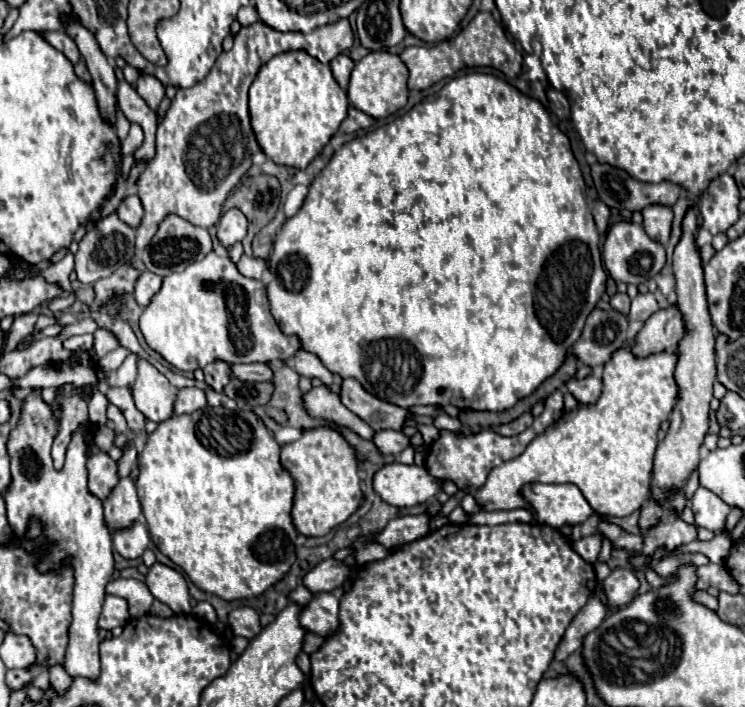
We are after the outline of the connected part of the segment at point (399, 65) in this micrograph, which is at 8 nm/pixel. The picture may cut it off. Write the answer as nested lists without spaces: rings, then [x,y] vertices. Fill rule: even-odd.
[[[370,52],[352,70],[348,98],[358,110],[366,112],[368,116],[386,118],[406,106],[408,102],[406,80],[408,80],[408,68],[400,60],[400,56],[390,54],[390,52]]]

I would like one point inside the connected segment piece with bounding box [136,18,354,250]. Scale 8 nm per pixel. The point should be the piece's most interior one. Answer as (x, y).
(204, 145)

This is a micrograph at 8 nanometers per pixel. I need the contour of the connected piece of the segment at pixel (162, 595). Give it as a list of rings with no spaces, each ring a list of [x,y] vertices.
[[[156,562],[146,574],[146,586],[152,596],[170,606],[174,614],[188,614],[192,610],[188,584],[184,576],[174,568]]]

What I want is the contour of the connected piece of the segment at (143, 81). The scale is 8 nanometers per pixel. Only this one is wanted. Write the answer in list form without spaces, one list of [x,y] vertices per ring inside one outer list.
[[[140,74],[140,80],[136,84],[136,90],[138,94],[146,100],[146,104],[156,110],[164,98],[164,86],[154,78],[154,76],[144,76]]]

